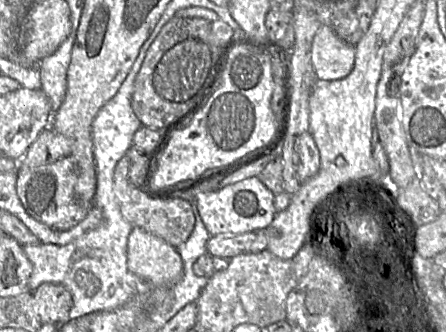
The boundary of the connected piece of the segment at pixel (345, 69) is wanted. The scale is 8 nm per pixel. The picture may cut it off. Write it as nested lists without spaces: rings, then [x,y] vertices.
[[[321,25],[313,39],[311,58],[317,80],[340,80],[353,70],[355,48],[342,41],[330,27]]]

